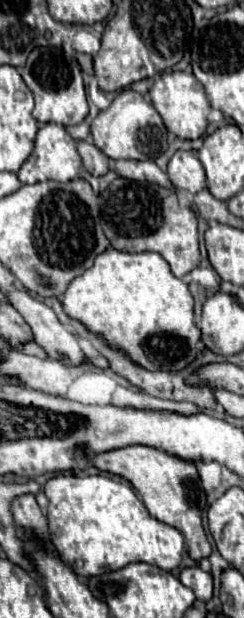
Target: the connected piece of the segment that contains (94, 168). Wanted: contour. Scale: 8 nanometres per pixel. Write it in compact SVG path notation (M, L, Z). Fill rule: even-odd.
M79 141L77 149L79 149L79 155L83 159L83 167L93 177L101 177L109 171L109 157L103 155L103 151L99 151L91 141Z

